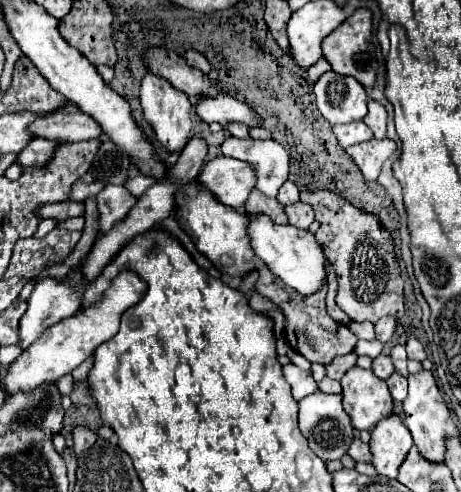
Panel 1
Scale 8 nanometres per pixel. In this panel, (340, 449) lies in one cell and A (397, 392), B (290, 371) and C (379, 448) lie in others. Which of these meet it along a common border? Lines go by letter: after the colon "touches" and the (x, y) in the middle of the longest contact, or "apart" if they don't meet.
A: apart
B: touches (308, 395)
C: apart

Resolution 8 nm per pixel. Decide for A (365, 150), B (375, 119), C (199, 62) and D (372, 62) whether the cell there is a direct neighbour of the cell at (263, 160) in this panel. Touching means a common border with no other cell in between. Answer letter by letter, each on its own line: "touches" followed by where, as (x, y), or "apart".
A: apart
B: apart
C: apart
D: apart

